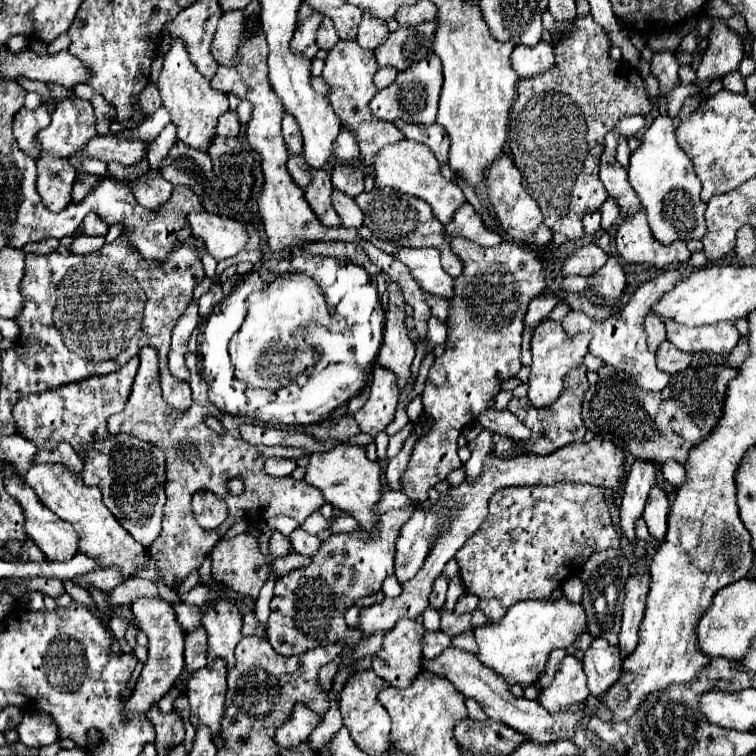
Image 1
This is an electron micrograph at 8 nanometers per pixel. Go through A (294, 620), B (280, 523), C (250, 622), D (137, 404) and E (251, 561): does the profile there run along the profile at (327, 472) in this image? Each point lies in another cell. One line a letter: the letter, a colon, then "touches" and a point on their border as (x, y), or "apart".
A: touches (374, 528)
B: apart
C: apart
D: touches (317, 487)
E: apart

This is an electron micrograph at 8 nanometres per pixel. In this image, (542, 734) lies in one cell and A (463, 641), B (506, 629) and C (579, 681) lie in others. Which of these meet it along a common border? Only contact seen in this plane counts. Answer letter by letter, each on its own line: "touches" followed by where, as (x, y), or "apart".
A: touches (464, 649)
B: touches (492, 671)
C: touches (545, 708)

